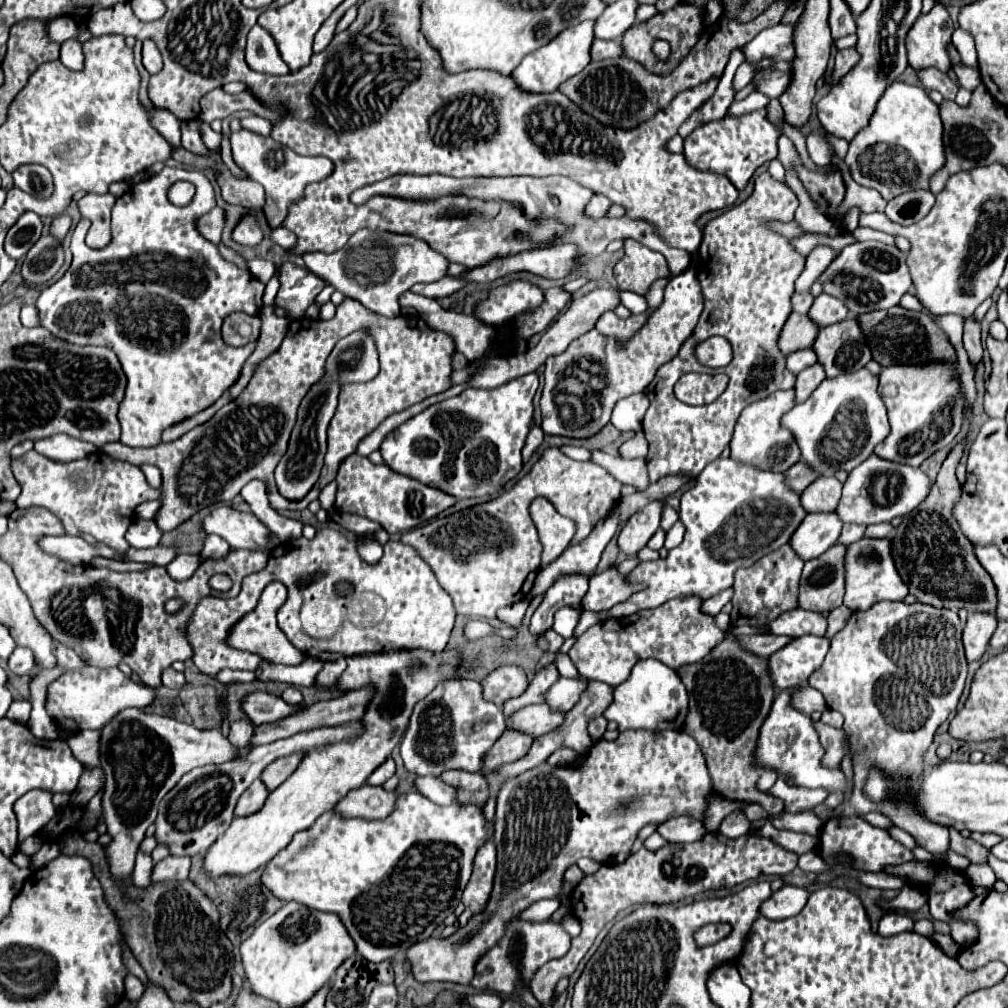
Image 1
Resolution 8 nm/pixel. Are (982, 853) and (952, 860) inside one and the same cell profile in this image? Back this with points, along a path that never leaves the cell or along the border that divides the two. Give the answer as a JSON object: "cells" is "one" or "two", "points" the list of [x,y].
{"cells":"two","points":[[950,849],[951,851],[958,853],[959,855],[963,855],[963,857],[967,857],[967,859],[971,861],[971,864]]}

